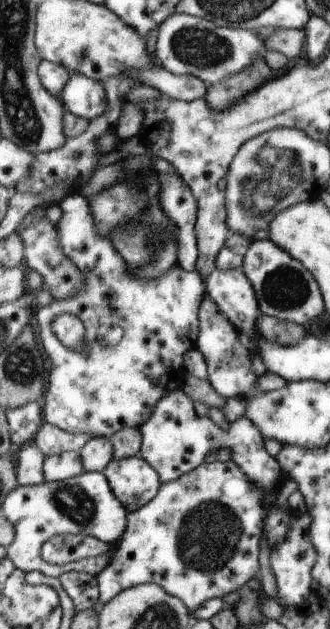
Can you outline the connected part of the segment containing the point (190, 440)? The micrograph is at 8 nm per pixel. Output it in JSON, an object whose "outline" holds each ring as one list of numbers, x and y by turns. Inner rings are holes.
{"outline":[[182,389,172,391,168,397,158,401,150,419,138,427,142,433,142,447,138,449,138,455,158,473,160,481,170,483,202,465,206,455,228,449,236,467,240,467,240,471,246,473,246,477,250,477,250,481,258,485,264,495,278,495,278,473,282,469,278,461,264,451,264,437,260,431,250,421,246,421,246,417,236,419,228,429,220,429,208,417,198,417,190,401,192,399]]}

